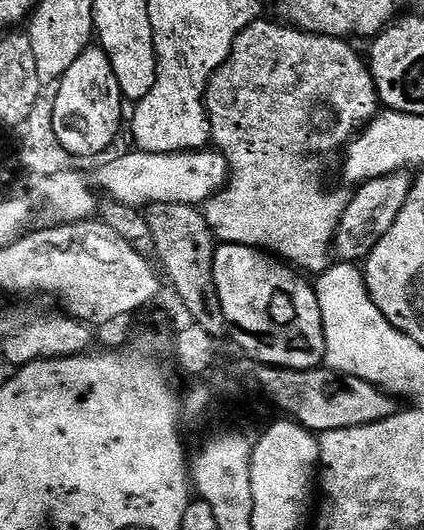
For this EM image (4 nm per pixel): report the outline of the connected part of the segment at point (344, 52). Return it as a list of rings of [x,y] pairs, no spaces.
[[[258,20],[247,24],[247,28],[243,28],[243,32],[239,32],[239,36],[235,36],[229,58],[210,76],[209,86],[205,90],[205,111],[209,117],[209,136],[216,153],[222,154],[228,160],[231,173],[228,183],[203,203],[203,213],[214,239],[218,243],[231,246],[255,246],[258,250],[266,251],[284,260],[288,265],[306,275],[316,276],[329,269],[331,265],[333,234],[337,231],[337,225],[347,208],[351,194],[348,189],[346,191],[325,191],[321,187],[321,178],[317,175],[317,162],[313,158],[321,158],[324,154],[333,154],[336,150],[344,151],[358,133],[377,117],[379,99],[368,65],[363,61],[362,55],[360,58],[349,47],[352,45],[346,39],[332,38],[326,34],[309,34],[306,30],[298,30],[289,24],[276,26],[273,22],[265,21]]]

